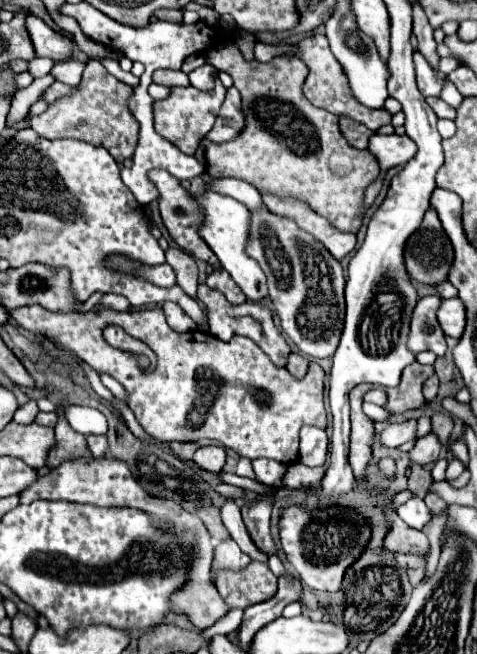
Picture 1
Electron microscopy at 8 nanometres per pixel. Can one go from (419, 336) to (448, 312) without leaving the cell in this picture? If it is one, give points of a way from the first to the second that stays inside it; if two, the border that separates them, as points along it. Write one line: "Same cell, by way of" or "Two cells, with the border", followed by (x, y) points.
Two cells, with the border (443, 299), (443, 302), (441, 303), (441, 306), (440, 308), (438, 308), (437, 311), (437, 317), (441, 329), (444, 331), (445, 336)

